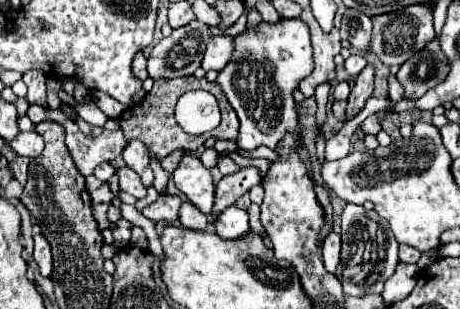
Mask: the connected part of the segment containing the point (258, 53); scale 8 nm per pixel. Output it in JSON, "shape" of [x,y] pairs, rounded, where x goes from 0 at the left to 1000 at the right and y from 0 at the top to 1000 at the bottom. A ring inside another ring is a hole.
{"shape":[[[607,58],[598,78],[567,78],[563,97],[537,97],[528,117],[511,123],[511,168],[502,201],[476,233],[472,272],[485,285],[493,324],[502,330],[507,356],[520,375],[520,440],[515,472],[546,492],[563,472],[585,472],[589,485],[602,479],[602,460],[620,440],[620,427],[646,427],[646,362],[641,362],[641,324],[637,324],[637,285],[654,252],[663,252],[680,227],[680,168],[676,168],[676,129],[672,129],[672,91],[654,65],[624,65]]]}

